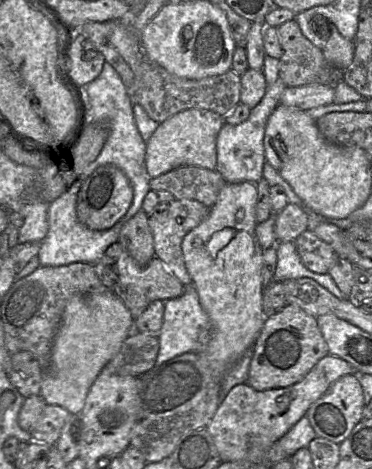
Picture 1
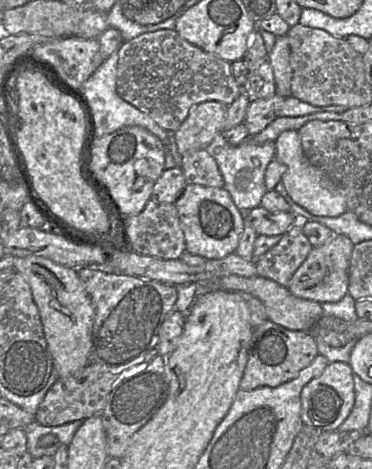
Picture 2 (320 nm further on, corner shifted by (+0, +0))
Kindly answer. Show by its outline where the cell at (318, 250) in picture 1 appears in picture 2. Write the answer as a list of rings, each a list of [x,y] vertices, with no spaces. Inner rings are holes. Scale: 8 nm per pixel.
[[[298,221],[281,240],[264,255],[255,259],[257,275],[287,287],[313,246],[302,231]]]

